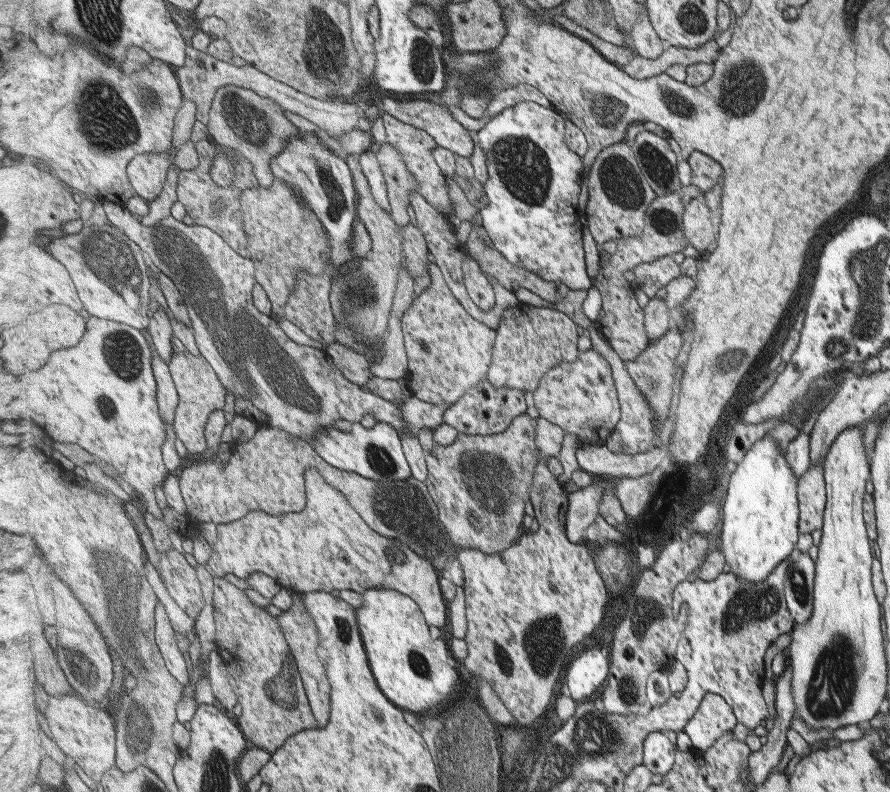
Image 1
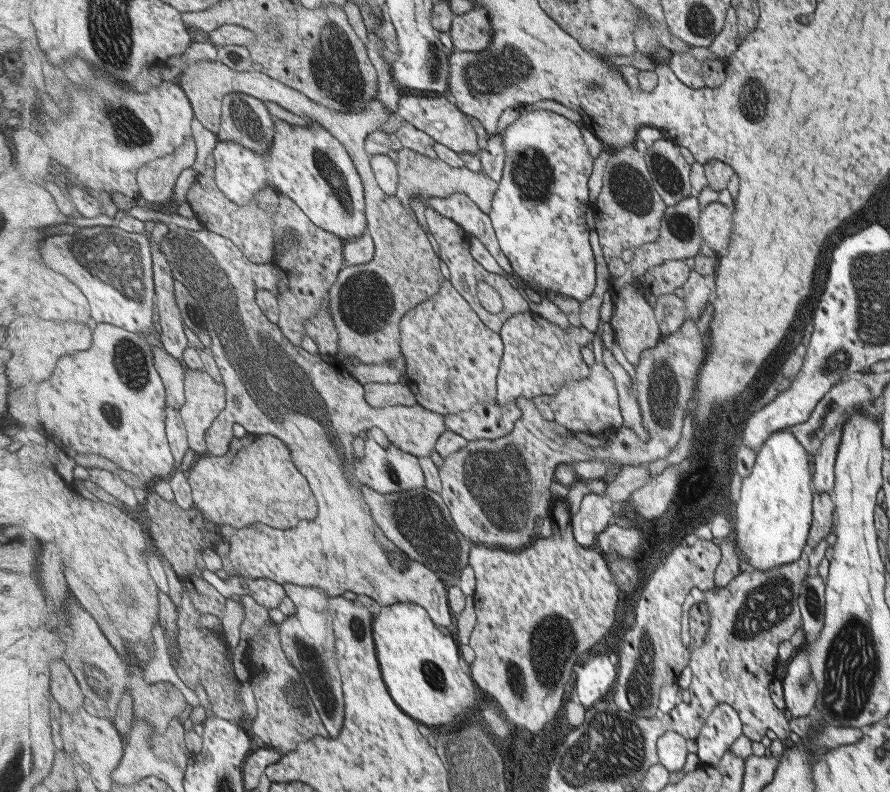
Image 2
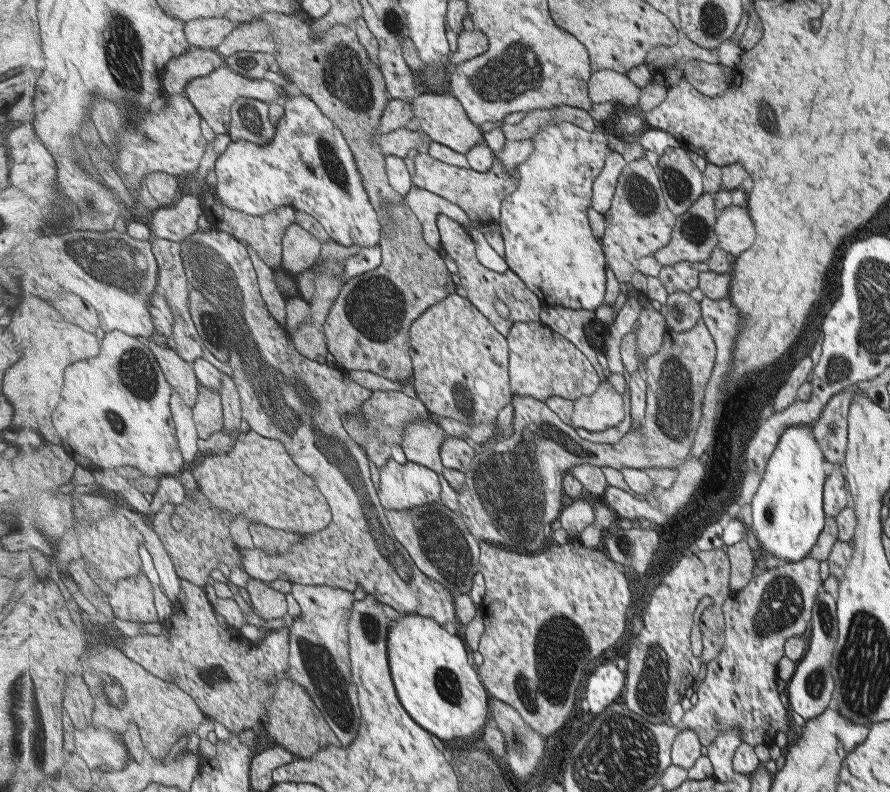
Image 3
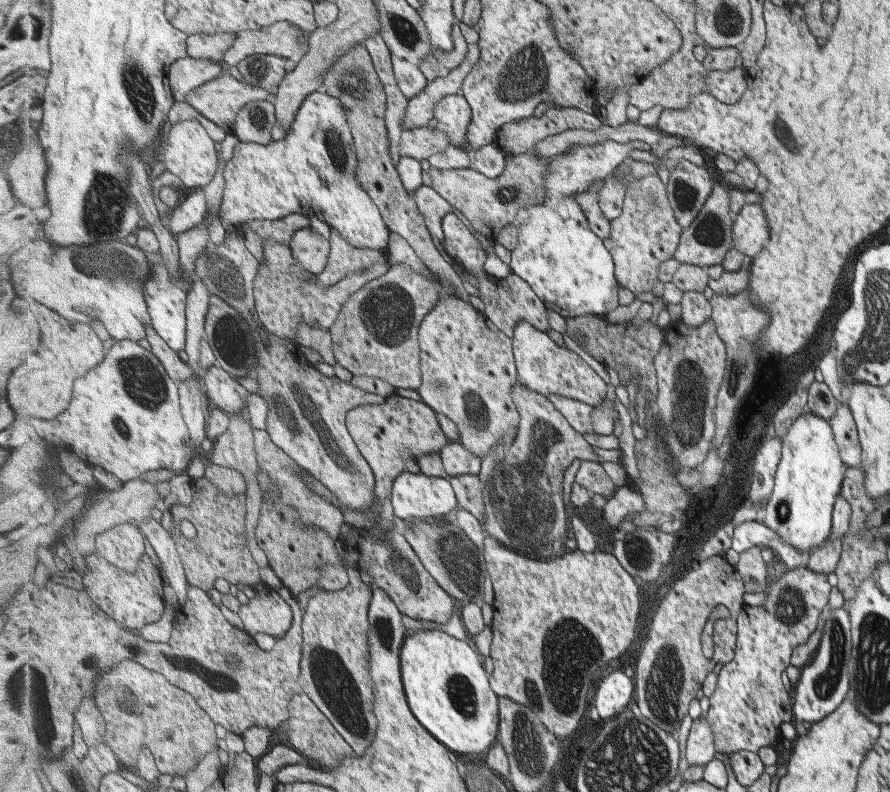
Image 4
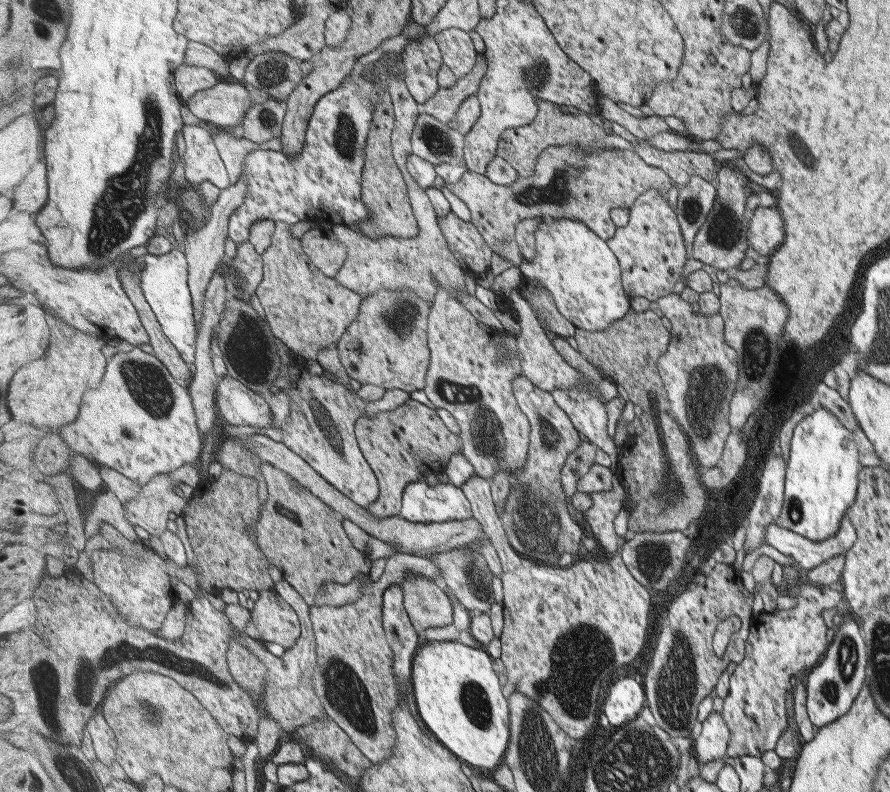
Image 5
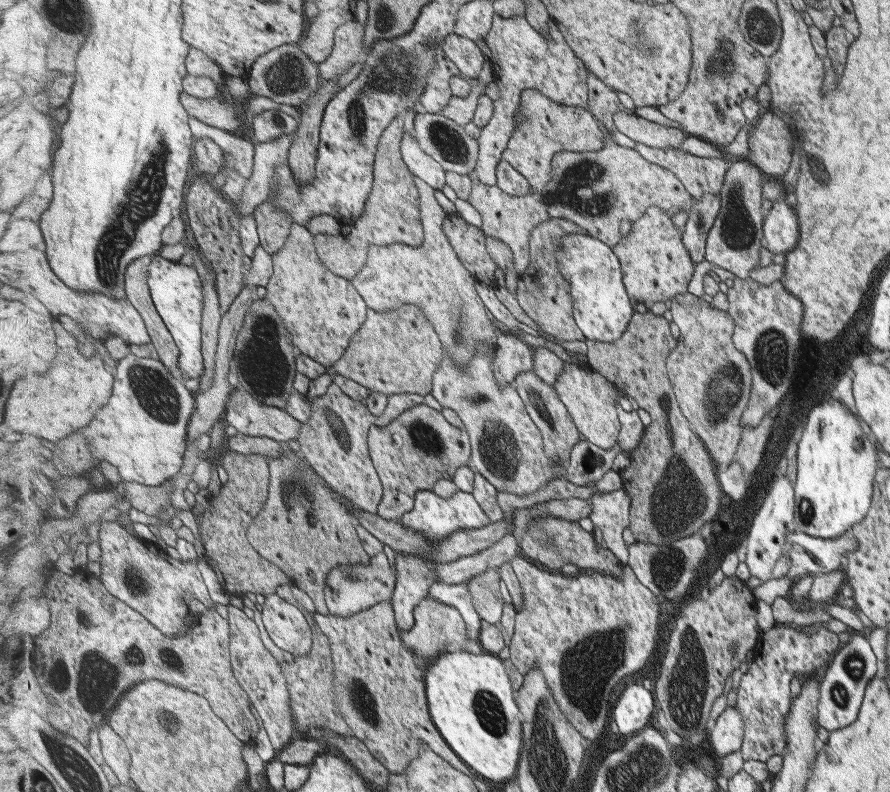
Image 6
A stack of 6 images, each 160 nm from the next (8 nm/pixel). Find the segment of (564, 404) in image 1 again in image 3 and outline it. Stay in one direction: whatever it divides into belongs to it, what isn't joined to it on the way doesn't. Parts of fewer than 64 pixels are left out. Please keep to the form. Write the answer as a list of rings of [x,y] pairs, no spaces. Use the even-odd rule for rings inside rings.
[[[603,378],[601,386],[593,396],[581,396],[573,401],[573,425],[590,432],[603,432],[621,424],[625,414],[623,396],[612,383]]]

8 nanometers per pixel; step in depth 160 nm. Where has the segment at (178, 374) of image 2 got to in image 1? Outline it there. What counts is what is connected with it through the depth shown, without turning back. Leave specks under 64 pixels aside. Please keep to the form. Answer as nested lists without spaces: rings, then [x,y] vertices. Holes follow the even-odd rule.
[[[155,352],[152,366],[158,382],[157,402],[161,406],[161,410],[163,410],[163,420],[165,422],[174,422],[177,407],[179,407],[180,394],[178,393],[170,364]]]

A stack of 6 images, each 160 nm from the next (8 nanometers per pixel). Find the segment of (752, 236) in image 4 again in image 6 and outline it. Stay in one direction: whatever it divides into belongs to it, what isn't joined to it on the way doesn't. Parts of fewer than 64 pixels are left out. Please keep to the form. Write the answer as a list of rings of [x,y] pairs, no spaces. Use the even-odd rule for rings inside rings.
[[[777,200],[763,218],[763,247],[774,255],[789,252],[798,239],[795,210],[785,200]]]

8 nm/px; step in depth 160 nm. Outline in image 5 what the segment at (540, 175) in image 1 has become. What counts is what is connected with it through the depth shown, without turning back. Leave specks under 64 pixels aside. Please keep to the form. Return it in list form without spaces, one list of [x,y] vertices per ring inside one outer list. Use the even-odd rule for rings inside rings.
[[[567,218],[552,219],[538,223],[536,229],[536,254],[532,261],[523,261],[520,266],[528,279],[536,280],[541,286],[549,289],[555,297],[560,311],[573,322],[577,328],[585,330],[605,330],[608,326],[625,318],[631,309],[631,298],[626,293],[622,281],[622,266],[618,256],[608,245],[608,241],[595,234],[589,226],[580,220]]]

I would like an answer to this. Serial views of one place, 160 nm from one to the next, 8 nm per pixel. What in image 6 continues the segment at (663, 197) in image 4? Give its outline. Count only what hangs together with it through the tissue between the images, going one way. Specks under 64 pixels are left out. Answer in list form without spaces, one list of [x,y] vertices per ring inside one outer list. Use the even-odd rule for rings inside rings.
[[[652,206],[641,219],[632,224],[632,231],[614,246],[620,258],[624,282],[636,309],[650,310],[655,302],[665,302],[687,293],[694,264],[685,246],[682,232],[671,217],[657,206]]]

